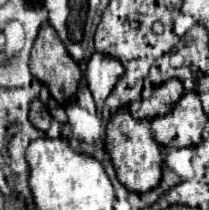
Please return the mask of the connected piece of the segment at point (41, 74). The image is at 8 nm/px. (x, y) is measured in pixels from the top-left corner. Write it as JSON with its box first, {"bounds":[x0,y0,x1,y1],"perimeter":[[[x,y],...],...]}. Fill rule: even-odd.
{"bounds":[29,26,81,104],"perimeter":[[[51,26],[41,28],[31,50],[29,68],[31,74],[49,88],[51,96],[59,104],[67,104],[75,96],[81,70],[77,62],[67,54],[65,46]]]}

